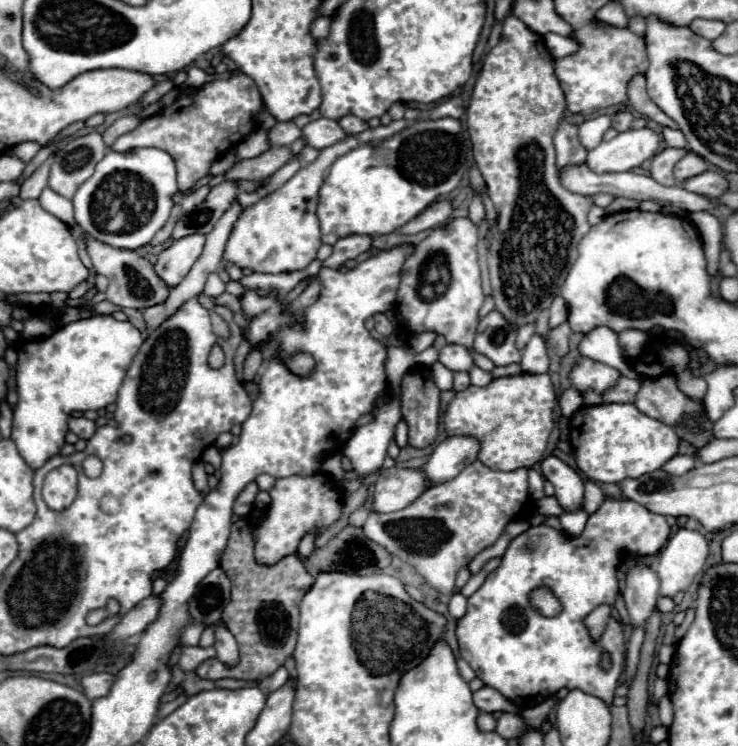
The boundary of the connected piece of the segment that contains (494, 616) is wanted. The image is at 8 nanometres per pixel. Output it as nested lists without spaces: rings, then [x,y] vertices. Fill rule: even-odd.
[[[605,498],[603,504],[593,514],[589,514],[585,530],[579,536],[567,536],[565,532],[551,528],[551,538],[543,538],[535,550],[527,550],[527,540],[531,534],[537,532],[527,530],[515,536],[501,556],[501,564],[491,574],[487,574],[483,586],[467,598],[467,612],[461,620],[457,620],[455,630],[461,658],[469,660],[469,666],[475,670],[477,678],[481,678],[487,686],[497,688],[509,700],[519,700],[519,704],[523,706],[529,706],[533,702],[537,704],[551,694],[557,694],[559,688],[579,688],[611,704],[625,662],[623,630],[619,624],[609,624],[603,638],[599,642],[593,642],[587,634],[583,618],[599,604],[615,604],[619,596],[617,568],[623,560],[623,554],[631,554],[633,558],[653,556],[665,546],[671,534],[667,518],[627,498]],[[537,588],[549,588],[559,598],[563,610],[557,616],[547,618],[531,606],[529,594]],[[603,654],[609,656],[609,668],[601,666]]]

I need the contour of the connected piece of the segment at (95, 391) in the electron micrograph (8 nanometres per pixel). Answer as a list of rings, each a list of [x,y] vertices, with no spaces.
[[[89,316],[57,328],[49,338],[31,340],[17,350],[15,388],[19,402],[13,416],[11,440],[29,468],[41,468],[49,458],[59,454],[65,444],[67,420],[75,410],[101,410],[117,400],[117,392],[127,374],[127,368],[143,344],[143,334],[131,322],[119,322],[113,316]]]

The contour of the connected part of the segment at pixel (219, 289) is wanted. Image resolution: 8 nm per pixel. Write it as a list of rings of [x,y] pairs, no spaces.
[[[213,272],[211,276],[209,276],[209,280],[207,280],[207,284],[205,284],[205,290],[203,290],[205,294],[209,294],[209,296],[219,296],[219,294],[223,294],[225,292],[225,282]]]

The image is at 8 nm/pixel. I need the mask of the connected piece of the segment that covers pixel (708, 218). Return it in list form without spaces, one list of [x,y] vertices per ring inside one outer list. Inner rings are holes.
[[[691,212],[691,222],[701,234],[705,256],[707,256],[707,272],[713,276],[719,268],[719,252],[721,252],[721,226],[715,216],[709,212]]]

